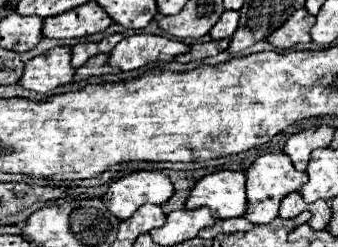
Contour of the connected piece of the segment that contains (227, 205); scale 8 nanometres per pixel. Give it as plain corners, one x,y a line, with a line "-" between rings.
218,170
196,182
192,188
186,208
206,206
220,220
236,218
246,214
246,176
242,172

